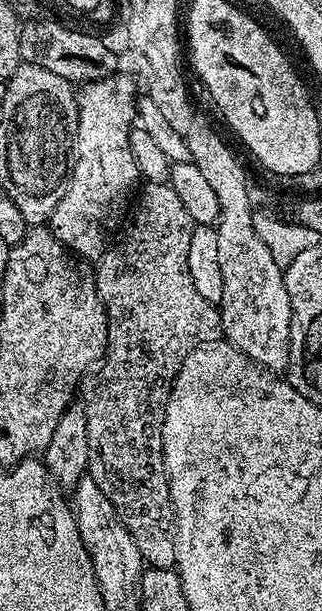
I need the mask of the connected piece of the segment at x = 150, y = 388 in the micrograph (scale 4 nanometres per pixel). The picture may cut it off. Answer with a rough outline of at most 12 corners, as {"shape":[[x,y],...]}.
{"shape":[[146,182],[95,263],[109,344],[87,474],[151,567],[177,561],[161,422],[221,331],[195,226]]}

